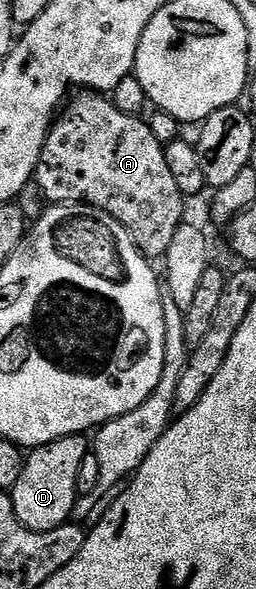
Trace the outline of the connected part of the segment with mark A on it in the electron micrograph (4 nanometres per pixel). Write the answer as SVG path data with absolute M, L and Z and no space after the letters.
M79 92L76 94L79 95L77 95L75 99L72 97L70 101L62 107L61 113L56 117L50 132L47 133L45 148L41 148L41 160L37 164L35 177L33 179L34 185L36 187L39 185L40 192L38 191L38 193L42 195L44 199L47 197L48 199L46 201L48 203L56 206L92 206L93 208L97 208L100 215L112 218L121 223L129 232L133 244L142 252L144 258L148 260L156 260L155 258L159 258L159 260L166 259L167 253L169 252L169 243L173 240L173 232L177 232L177 228L184 225L185 222L185 218L183 218L185 199L183 193L177 188L177 183L173 181L173 176L169 172L169 164L165 164L164 143L159 142L157 136L153 136L150 121L133 114L121 112L111 103L110 97L104 96L99 92Z

